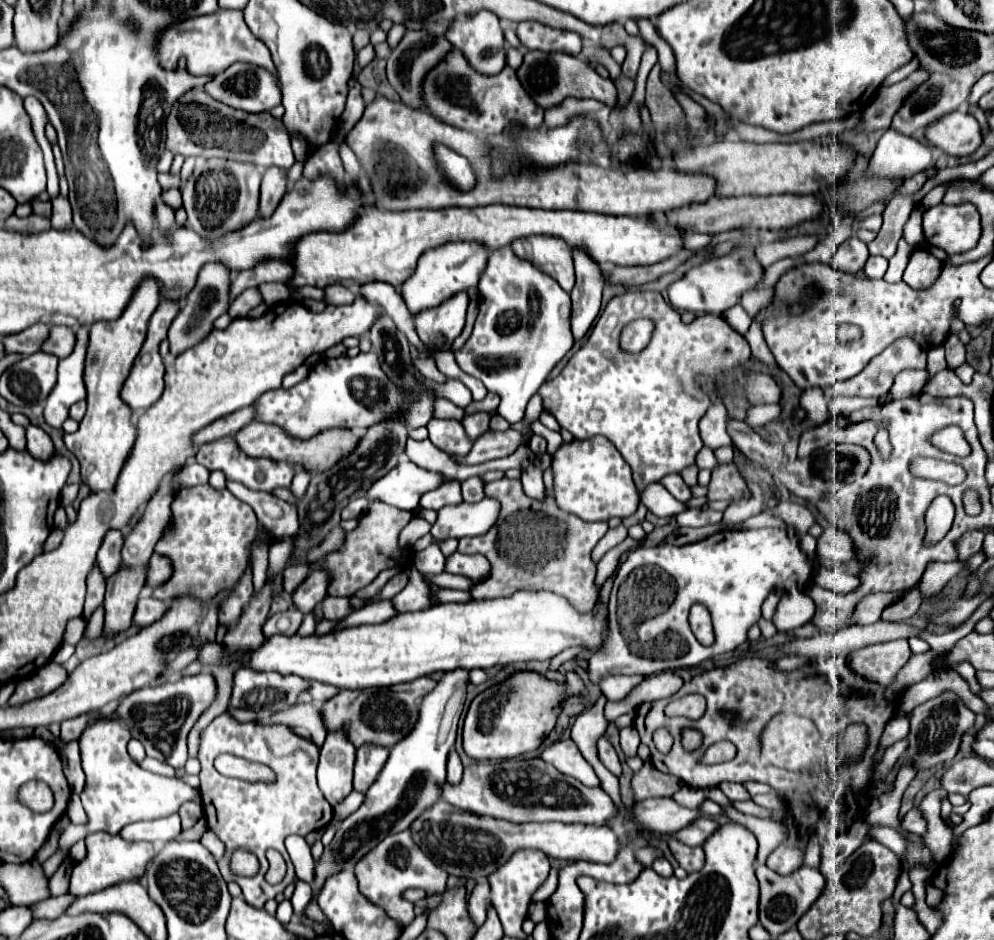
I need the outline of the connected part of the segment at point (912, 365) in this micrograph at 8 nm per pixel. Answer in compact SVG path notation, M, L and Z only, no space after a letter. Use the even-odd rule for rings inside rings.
M909 338L897 340L885 352L875 356L859 376L837 384L843 396L883 396L889 392L895 376L903 370L923 370L925 352Z

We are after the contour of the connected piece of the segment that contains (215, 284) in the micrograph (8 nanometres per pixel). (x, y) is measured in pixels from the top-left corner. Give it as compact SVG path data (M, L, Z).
M205 264L203 266L203 270L199 272L199 278L197 278L197 286L191 290L185 304L181 304L183 310L179 310L179 314L175 316L175 320L169 328L169 344L171 344L173 356L177 356L177 354L185 352L187 348L195 346L197 342L201 342L211 332L213 320L228 311L230 274L231 272L221 264Z

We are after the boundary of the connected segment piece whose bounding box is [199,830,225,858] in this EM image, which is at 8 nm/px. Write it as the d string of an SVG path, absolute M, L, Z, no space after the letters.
M207 830L203 836L201 836L201 840L199 840L215 858L219 858L219 856L223 856L223 852L225 852L225 846L223 846L223 842L211 832L211 830Z

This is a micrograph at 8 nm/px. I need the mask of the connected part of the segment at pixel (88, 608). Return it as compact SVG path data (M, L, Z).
M95 566L93 572L89 574L89 584L87 584L87 600L85 600L85 610L83 616L89 620L91 614L103 604L103 594L105 594L105 578L101 576L99 568Z

